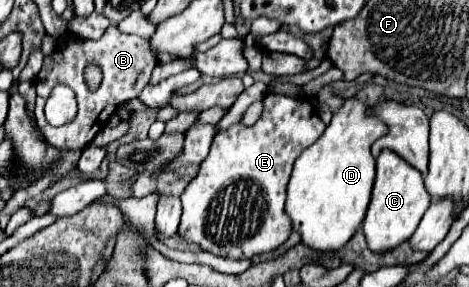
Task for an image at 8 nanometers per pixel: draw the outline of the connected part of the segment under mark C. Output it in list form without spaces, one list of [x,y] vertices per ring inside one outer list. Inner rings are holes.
[[[381,150],[377,158],[377,178],[371,192],[371,202],[363,220],[363,230],[369,248],[373,252],[385,252],[409,240],[411,234],[417,230],[429,204],[431,196],[425,190],[421,172],[413,170],[413,166],[409,166],[403,158],[399,158],[391,150]]]

